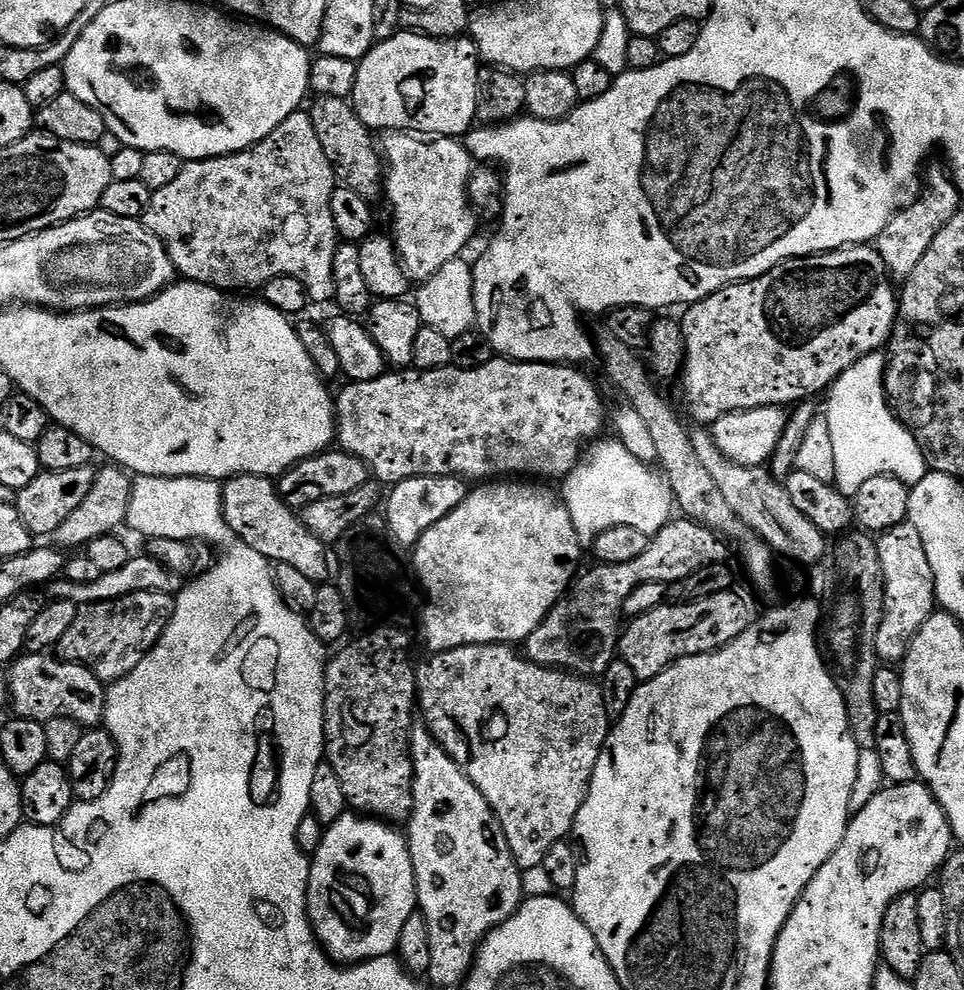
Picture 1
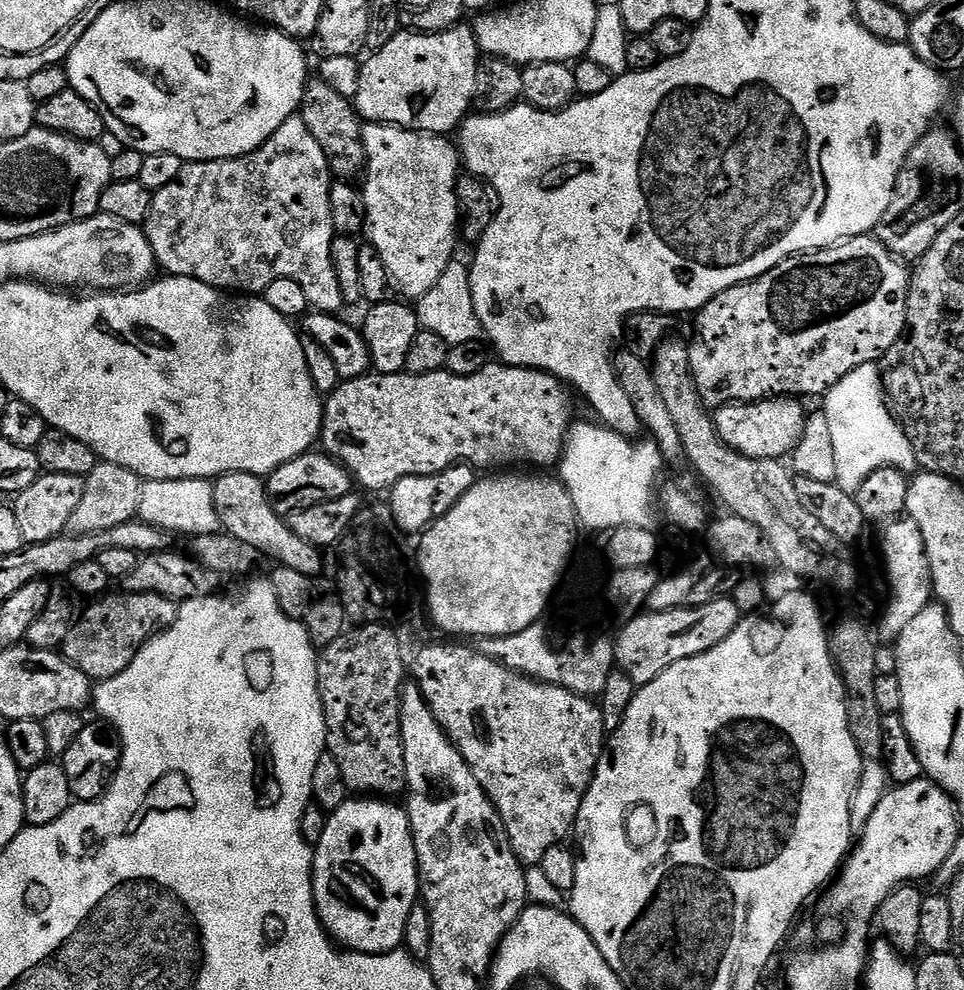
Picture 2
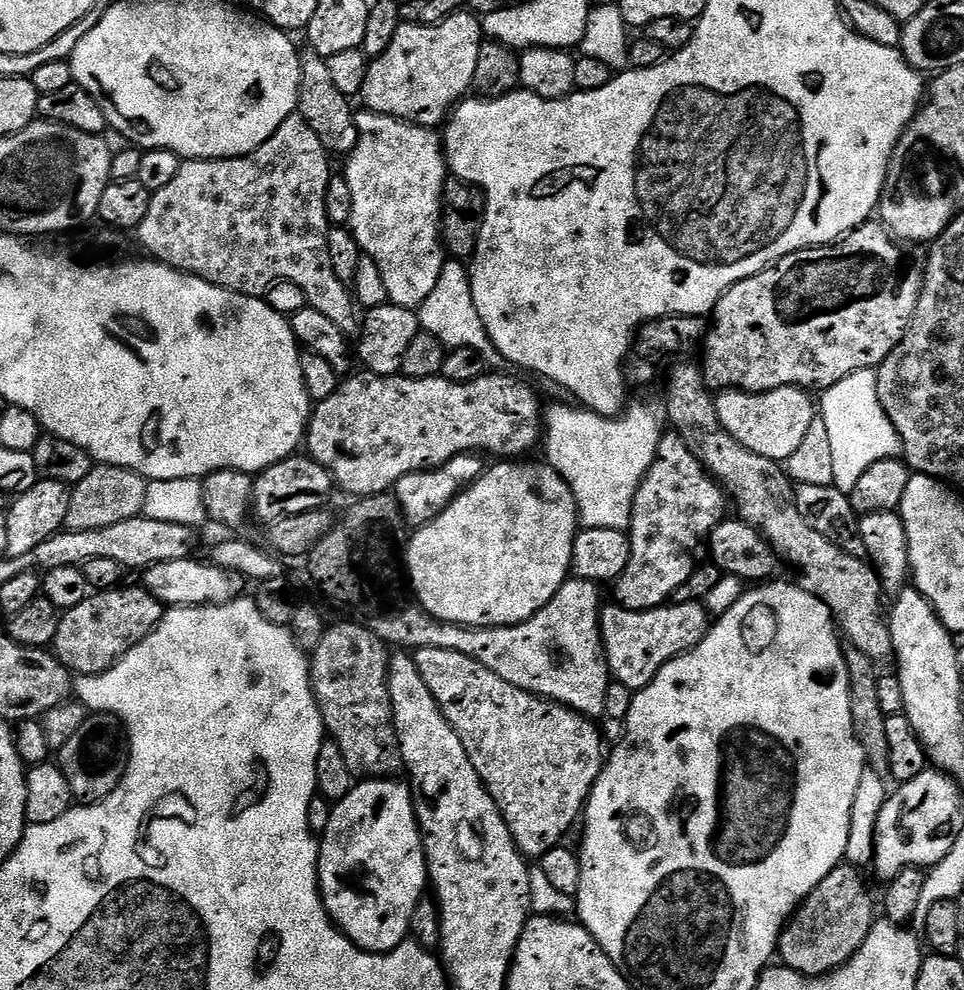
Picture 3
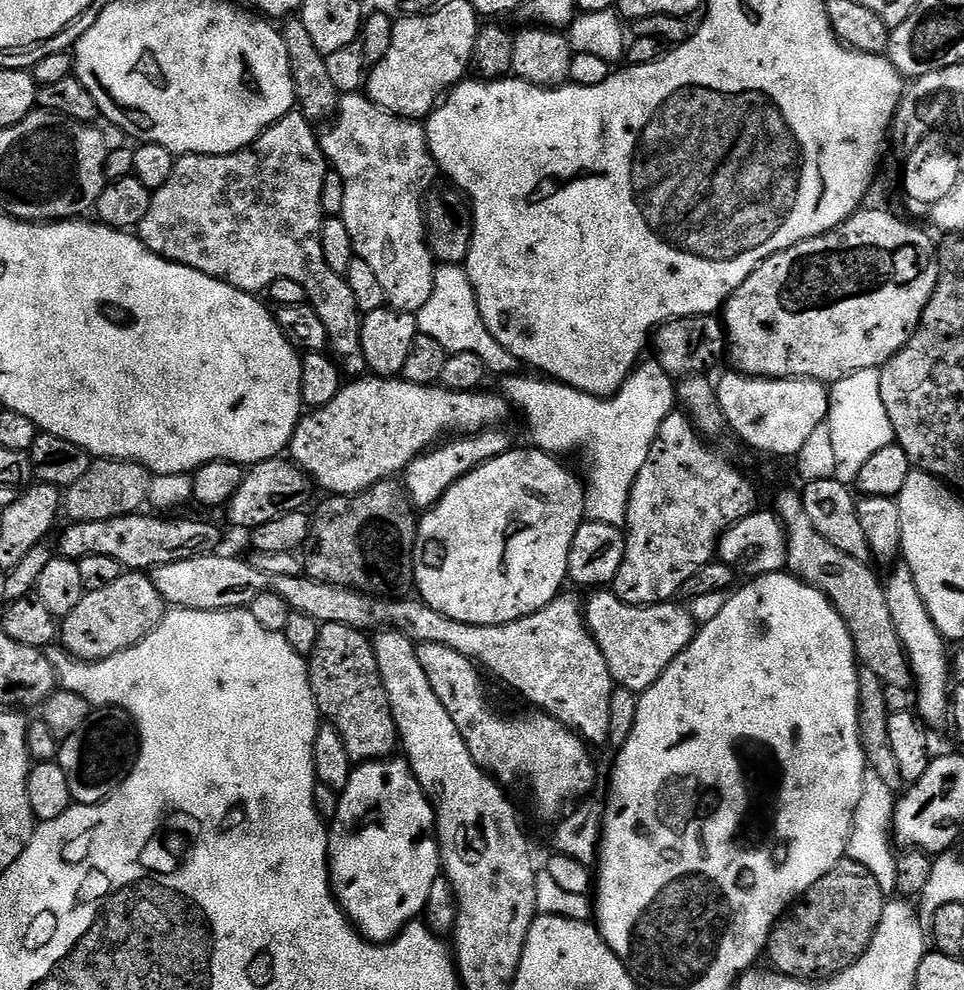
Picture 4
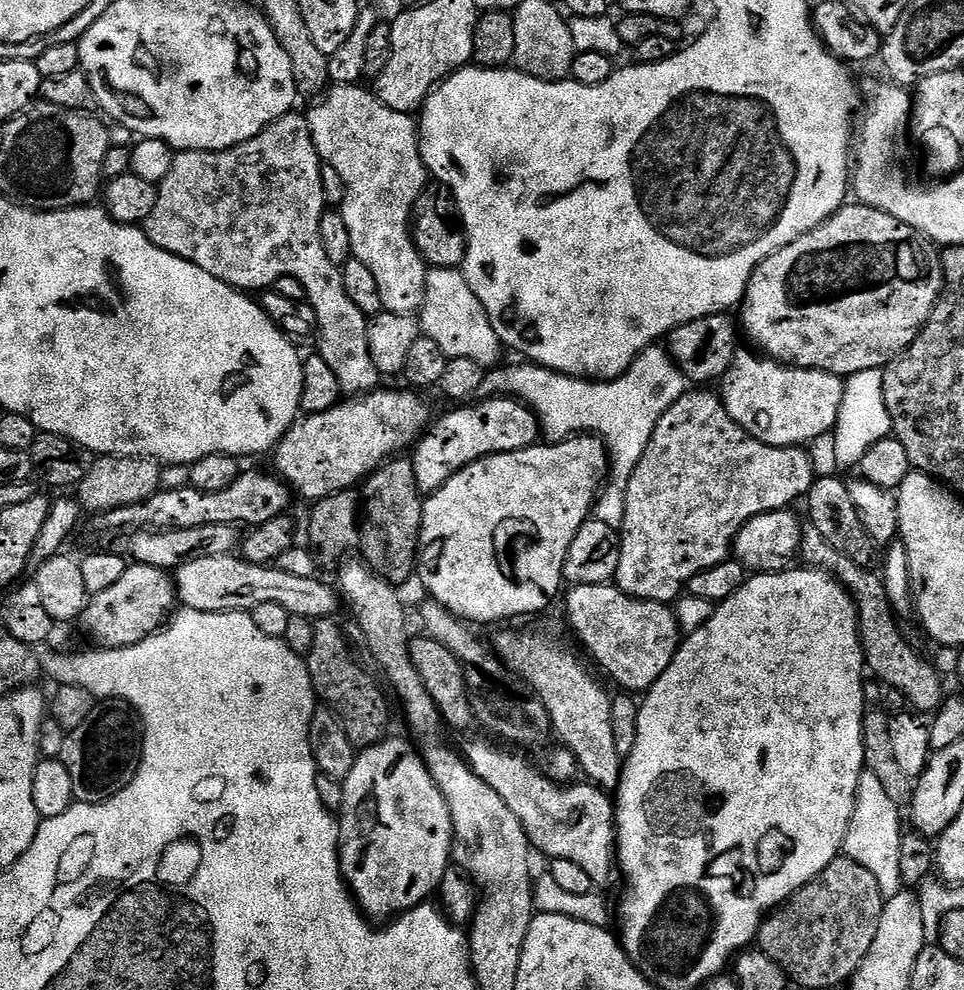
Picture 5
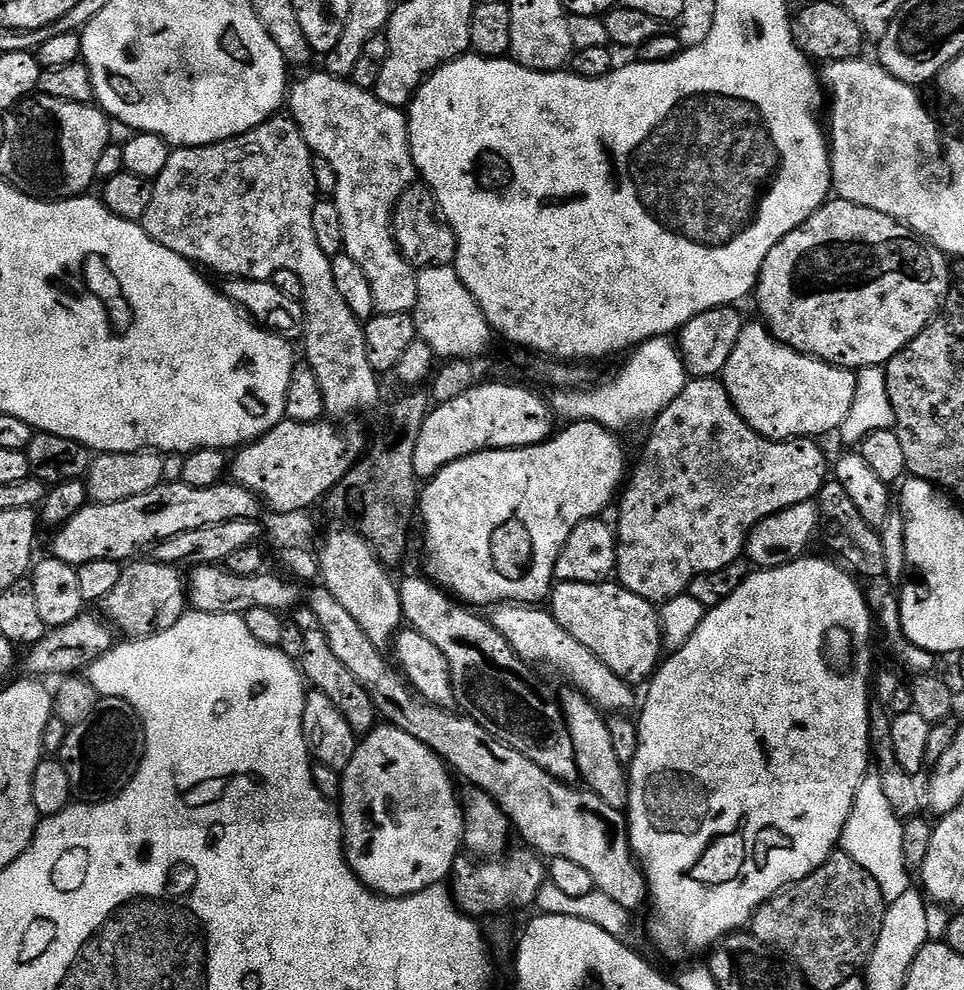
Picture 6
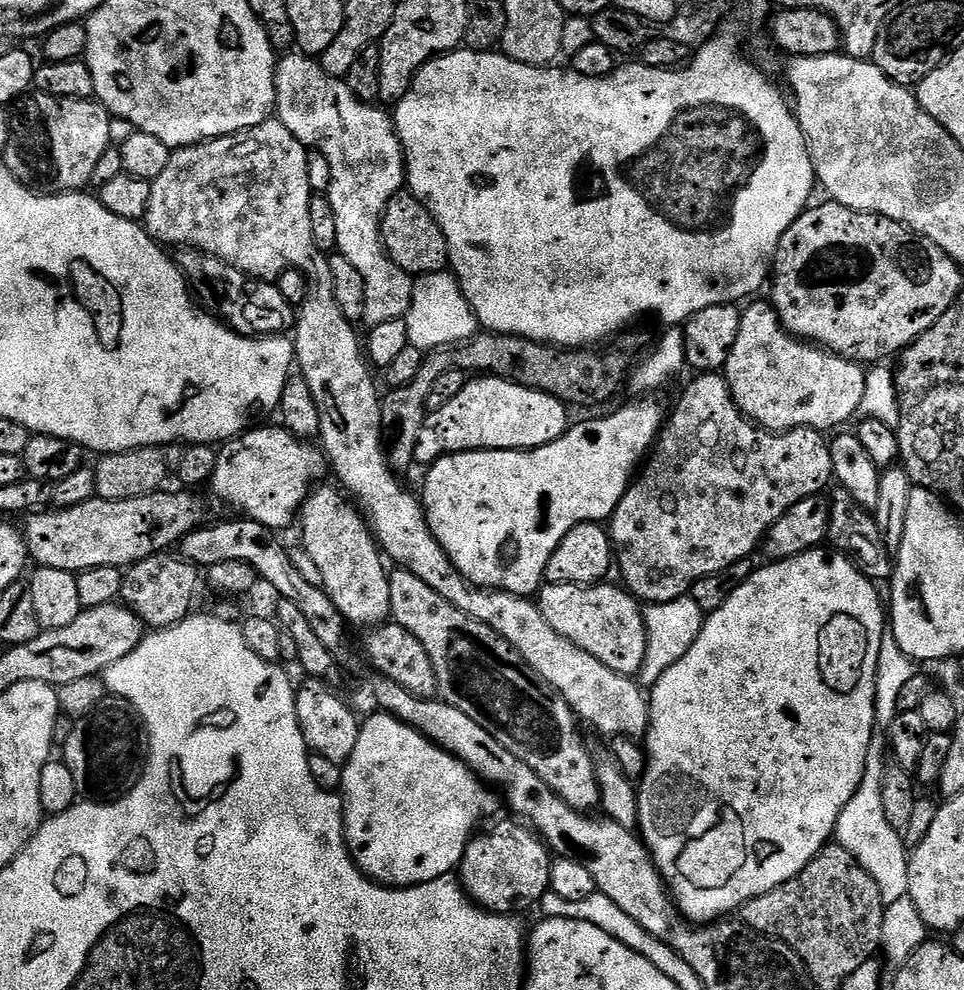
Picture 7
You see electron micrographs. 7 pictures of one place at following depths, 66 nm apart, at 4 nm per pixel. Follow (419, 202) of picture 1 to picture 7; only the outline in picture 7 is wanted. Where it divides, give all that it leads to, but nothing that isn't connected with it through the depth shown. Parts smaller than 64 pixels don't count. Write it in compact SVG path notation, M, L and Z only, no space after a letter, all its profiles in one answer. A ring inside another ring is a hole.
M290 52L283 55L276 66L276 107L275 115L302 142L304 147L326 154L330 162L330 190L326 194L330 206L334 206L334 219L338 229L336 252L356 267L366 282L366 314L363 323L368 326L403 320L410 310L413 277L402 270L388 257L384 240L380 236L380 223L384 217L390 198L394 198L405 187L406 165L404 151L396 133L396 122L375 103L364 103L350 90L341 77L326 74L317 59L305 56L301 52Z

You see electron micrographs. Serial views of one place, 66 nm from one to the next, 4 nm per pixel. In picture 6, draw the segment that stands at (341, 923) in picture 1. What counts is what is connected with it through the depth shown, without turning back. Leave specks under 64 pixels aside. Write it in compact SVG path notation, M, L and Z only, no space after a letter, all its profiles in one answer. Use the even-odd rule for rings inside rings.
M377 726L357 743L354 758L342 773L338 811L344 827L344 858L369 892L385 898L413 896L449 879L464 838L464 809L452 780L448 765L406 730Z

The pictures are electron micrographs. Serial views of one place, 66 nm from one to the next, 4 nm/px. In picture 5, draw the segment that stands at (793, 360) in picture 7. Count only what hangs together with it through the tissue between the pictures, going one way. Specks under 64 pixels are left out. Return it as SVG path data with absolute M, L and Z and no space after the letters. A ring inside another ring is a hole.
M737 351L732 367L728 369L718 388L724 409L738 426L742 426L742 430L746 430L746 434L763 444L794 448L808 446L819 435L826 435L835 429L838 410L844 397L845 381L841 377L829 372L815 372L812 368L789 368L752 352Z

